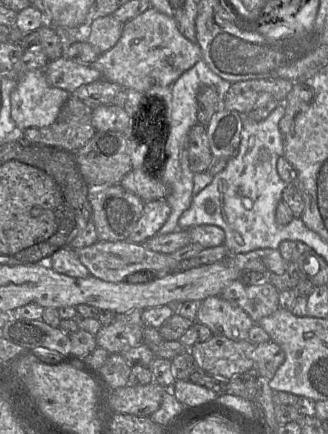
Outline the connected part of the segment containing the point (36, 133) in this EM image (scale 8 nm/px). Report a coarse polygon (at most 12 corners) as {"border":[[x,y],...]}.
{"border":[[70,95],[56,120],[19,131],[72,155],[95,134],[92,108]]}

